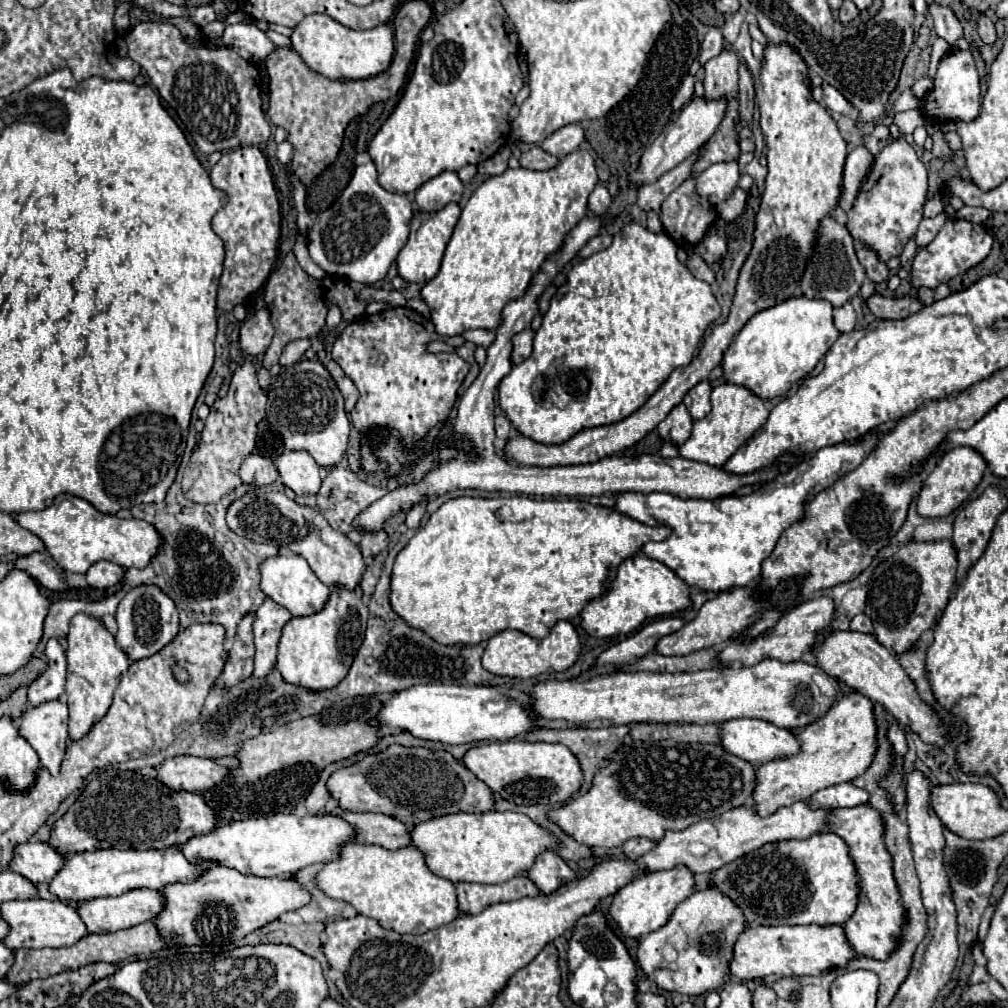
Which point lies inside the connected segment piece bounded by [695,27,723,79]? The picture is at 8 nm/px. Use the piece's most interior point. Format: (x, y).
(713, 45)

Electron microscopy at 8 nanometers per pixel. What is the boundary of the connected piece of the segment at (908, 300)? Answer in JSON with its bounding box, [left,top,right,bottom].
[867,295,923,319]

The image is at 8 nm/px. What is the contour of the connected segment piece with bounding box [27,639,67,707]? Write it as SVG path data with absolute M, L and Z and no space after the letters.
M49 639L47 643L47 671L39 675L27 687L27 699L31 707L37 707L47 701L61 699L65 693L65 651L57 639Z

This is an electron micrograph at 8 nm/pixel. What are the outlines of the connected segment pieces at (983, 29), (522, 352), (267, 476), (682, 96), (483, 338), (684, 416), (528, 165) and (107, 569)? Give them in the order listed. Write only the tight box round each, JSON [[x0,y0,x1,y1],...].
[[971,9,995,43],[511,327,535,365],[241,453,279,487],[671,75,695,111],[463,329,495,347],[657,403,693,445],[519,145,559,171],[87,561,125,589]]

